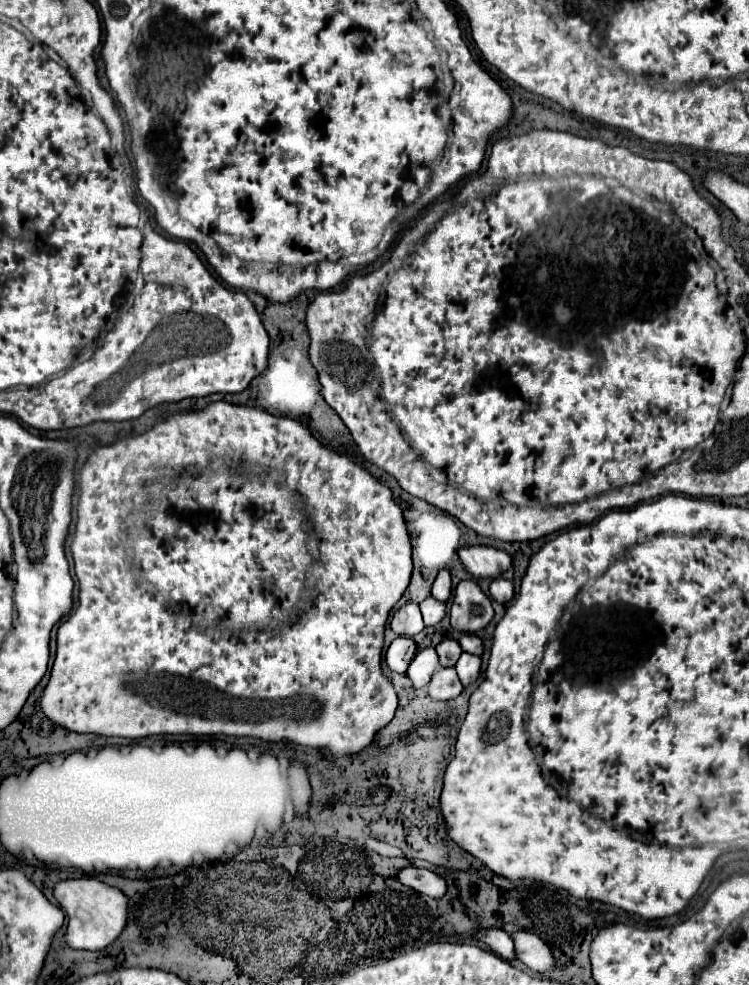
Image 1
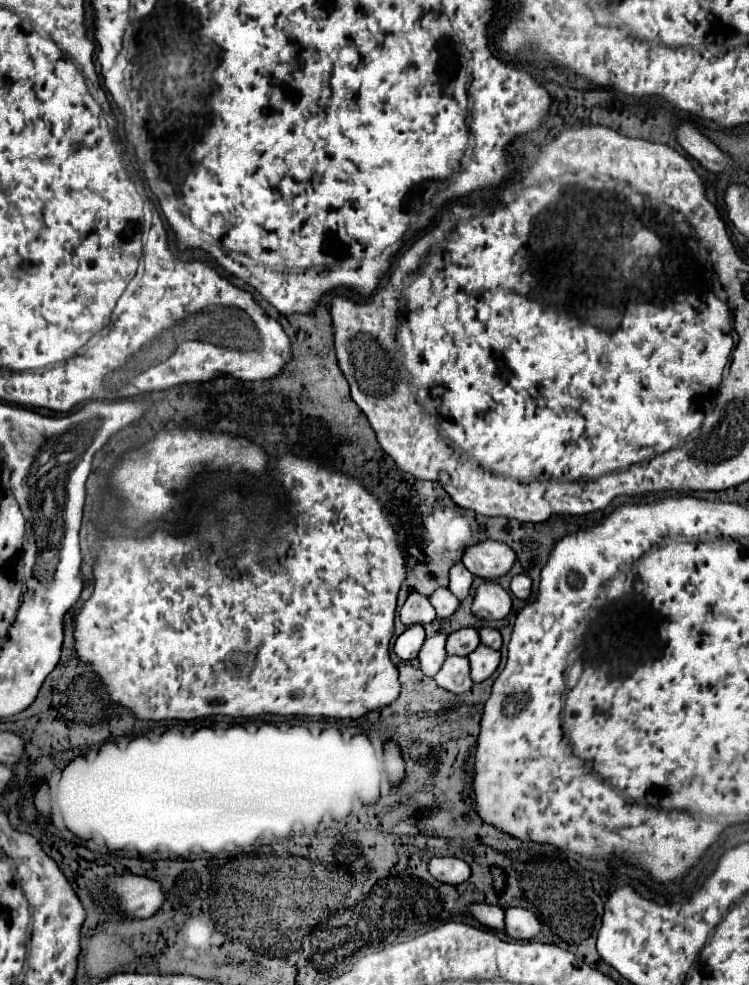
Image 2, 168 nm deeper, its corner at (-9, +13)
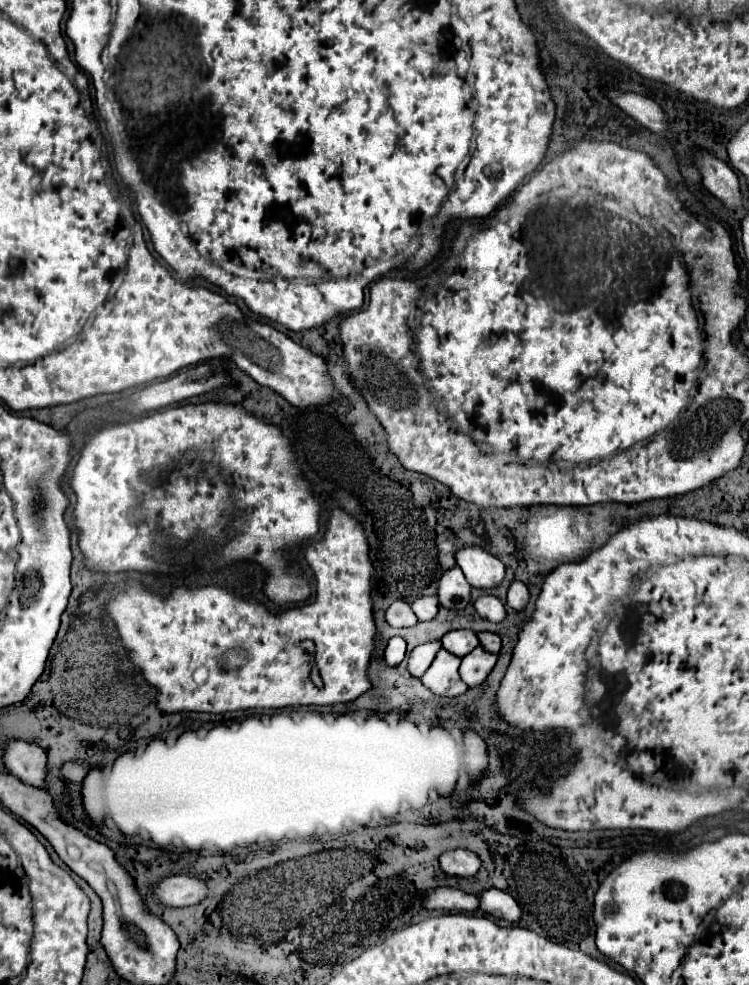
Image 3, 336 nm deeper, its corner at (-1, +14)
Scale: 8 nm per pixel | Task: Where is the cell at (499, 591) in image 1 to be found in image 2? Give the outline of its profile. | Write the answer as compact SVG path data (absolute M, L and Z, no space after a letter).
M526 573L512 577L510 591L512 591L512 595L514 595L516 599L522 599L522 601L526 601L526 599L530 597L530 593L532 593L532 579L530 579Z

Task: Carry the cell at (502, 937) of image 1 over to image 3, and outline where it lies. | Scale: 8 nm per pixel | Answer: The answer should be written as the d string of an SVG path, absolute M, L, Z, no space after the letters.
M436 888L426 898L426 908L434 910L450 910L450 912L476 912L478 896L464 894L456 888Z

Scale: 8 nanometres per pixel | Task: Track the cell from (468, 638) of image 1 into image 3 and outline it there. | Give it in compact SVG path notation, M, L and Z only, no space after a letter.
M478 632L478 640L480 640L480 646L488 652L496 654L500 650L500 636L494 632Z

